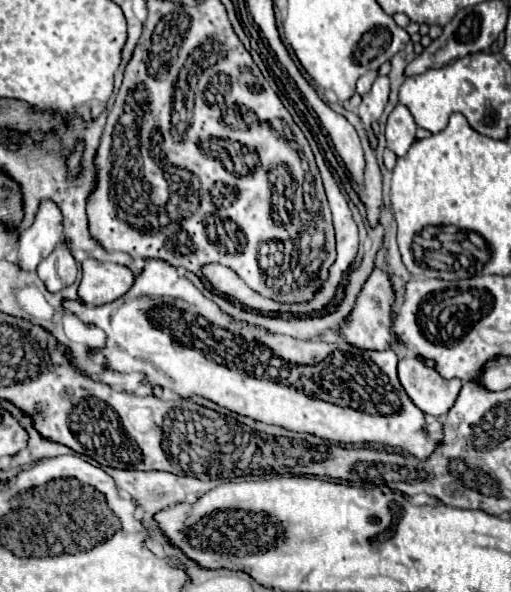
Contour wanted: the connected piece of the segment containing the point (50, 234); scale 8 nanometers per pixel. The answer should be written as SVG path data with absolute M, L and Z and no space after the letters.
M44 200L36 214L34 224L22 232L18 240L18 266L34 272L36 266L56 248L62 240L62 216L52 200Z

